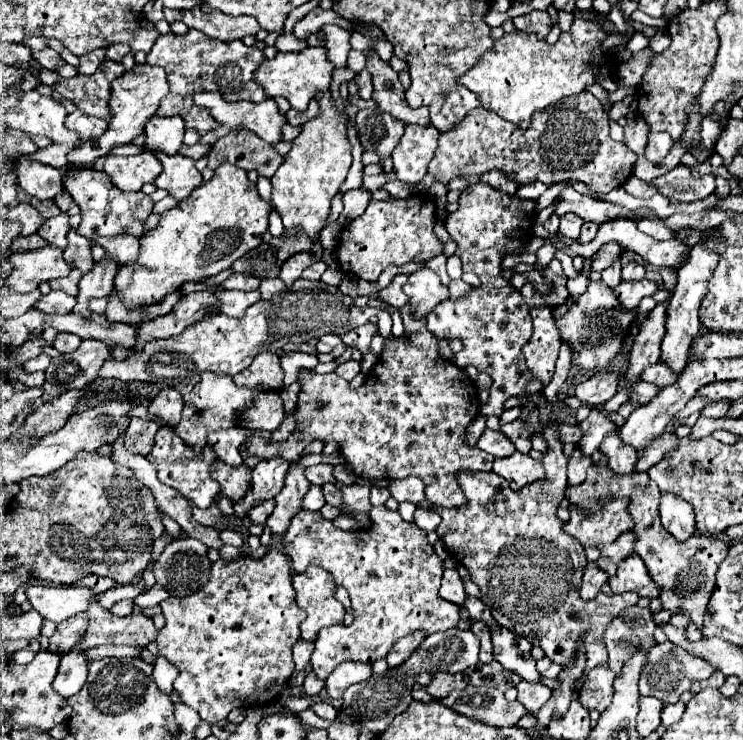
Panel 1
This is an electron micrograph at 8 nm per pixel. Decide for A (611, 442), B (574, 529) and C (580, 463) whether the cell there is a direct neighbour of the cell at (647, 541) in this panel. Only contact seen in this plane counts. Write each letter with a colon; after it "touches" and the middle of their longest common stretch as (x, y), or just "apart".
A: touches (626, 474)
B: touches (606, 497)
C: touches (585, 480)

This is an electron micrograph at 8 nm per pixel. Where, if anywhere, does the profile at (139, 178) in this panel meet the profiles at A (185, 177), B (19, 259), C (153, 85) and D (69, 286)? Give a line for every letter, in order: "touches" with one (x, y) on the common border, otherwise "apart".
A: touches (160, 164)
B: apart
C: touches (100, 156)
D: apart

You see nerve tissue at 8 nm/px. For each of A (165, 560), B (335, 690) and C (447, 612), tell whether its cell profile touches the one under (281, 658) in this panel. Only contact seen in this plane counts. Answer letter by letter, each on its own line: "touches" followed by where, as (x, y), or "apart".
A: touches (198, 589)
B: apart
C: touches (289, 561)

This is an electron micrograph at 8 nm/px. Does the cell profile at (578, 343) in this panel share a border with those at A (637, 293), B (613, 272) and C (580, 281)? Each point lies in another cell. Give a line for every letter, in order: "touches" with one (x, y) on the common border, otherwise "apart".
A: touches (620, 302)
B: touches (607, 284)
C: touches (583, 291)

